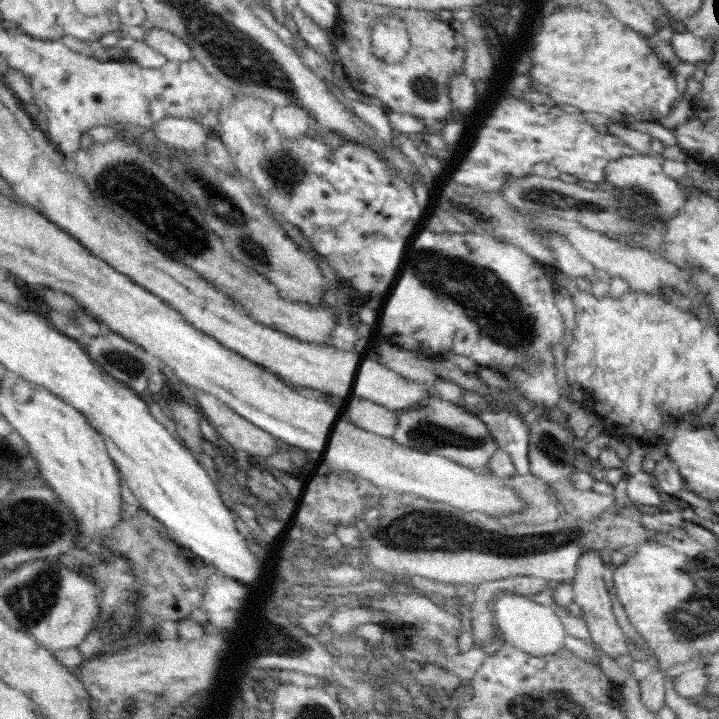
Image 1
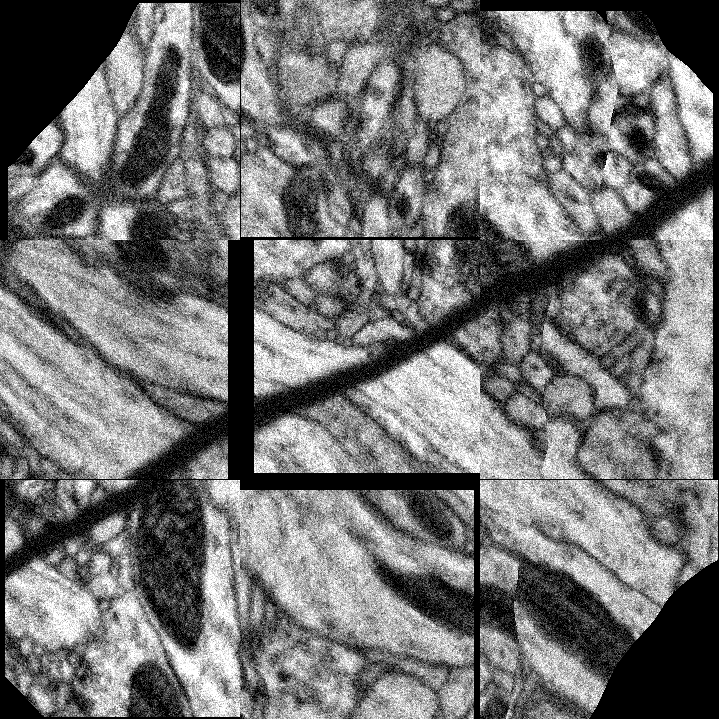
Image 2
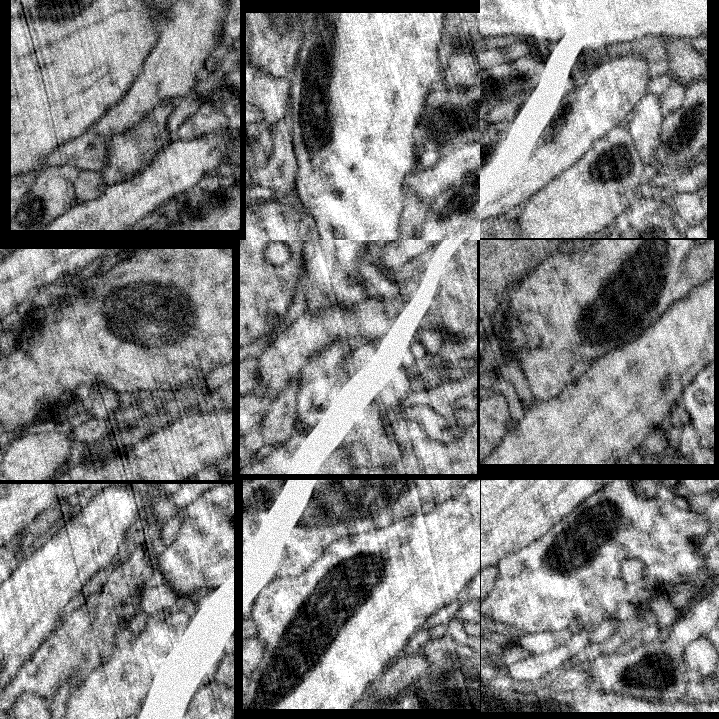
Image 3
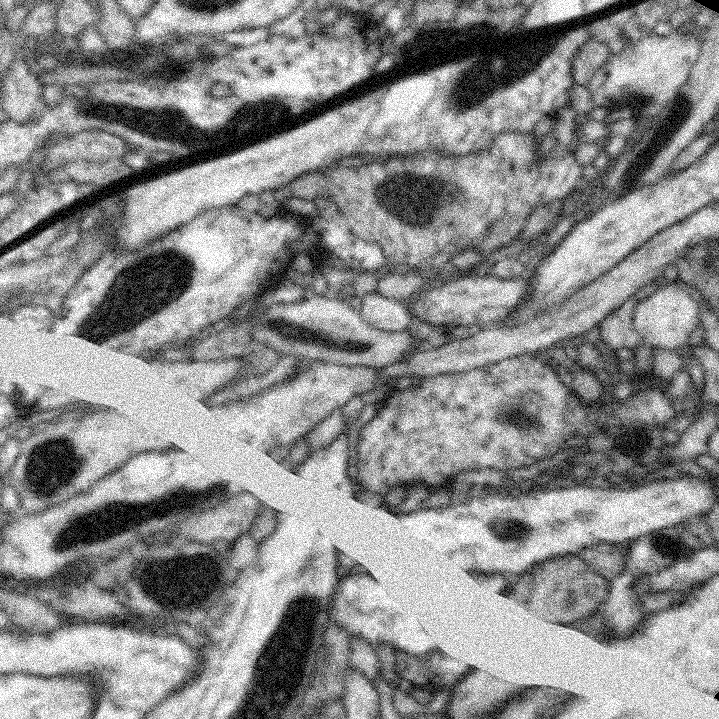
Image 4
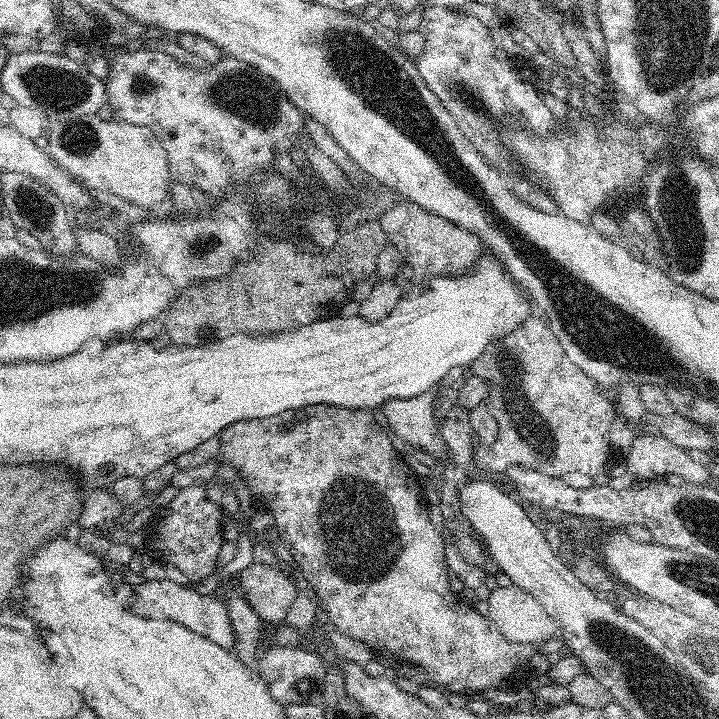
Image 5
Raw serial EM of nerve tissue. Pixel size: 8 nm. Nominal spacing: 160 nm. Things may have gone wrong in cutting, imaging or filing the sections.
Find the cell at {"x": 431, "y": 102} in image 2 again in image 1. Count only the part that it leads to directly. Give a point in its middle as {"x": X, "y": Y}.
{"x": 530, "y": 626}

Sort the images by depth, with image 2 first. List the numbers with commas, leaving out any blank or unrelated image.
2, 5, 3, 4, 1

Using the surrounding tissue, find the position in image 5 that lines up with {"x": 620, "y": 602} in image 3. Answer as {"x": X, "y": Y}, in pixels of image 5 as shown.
{"x": 527, "y": 59}

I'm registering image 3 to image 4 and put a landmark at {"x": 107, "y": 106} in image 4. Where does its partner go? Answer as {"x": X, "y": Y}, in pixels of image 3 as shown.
{"x": 692, "y": 548}

